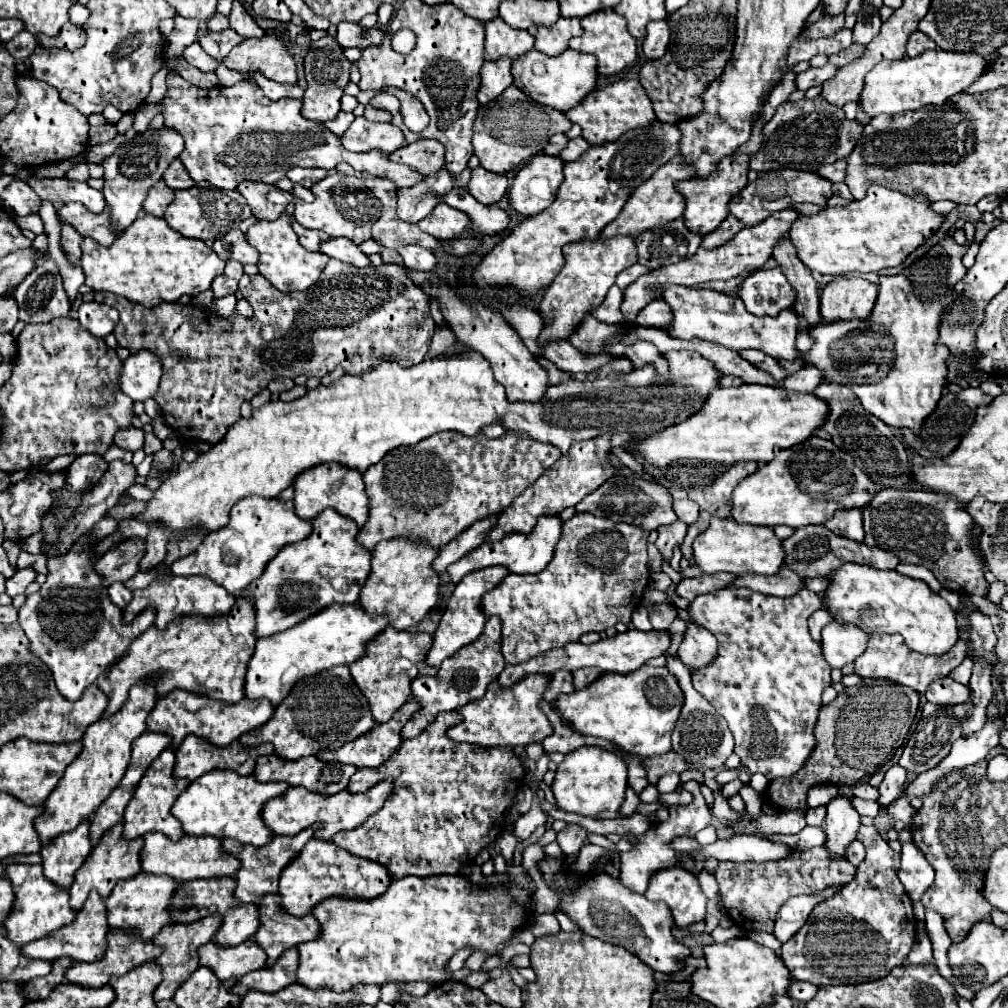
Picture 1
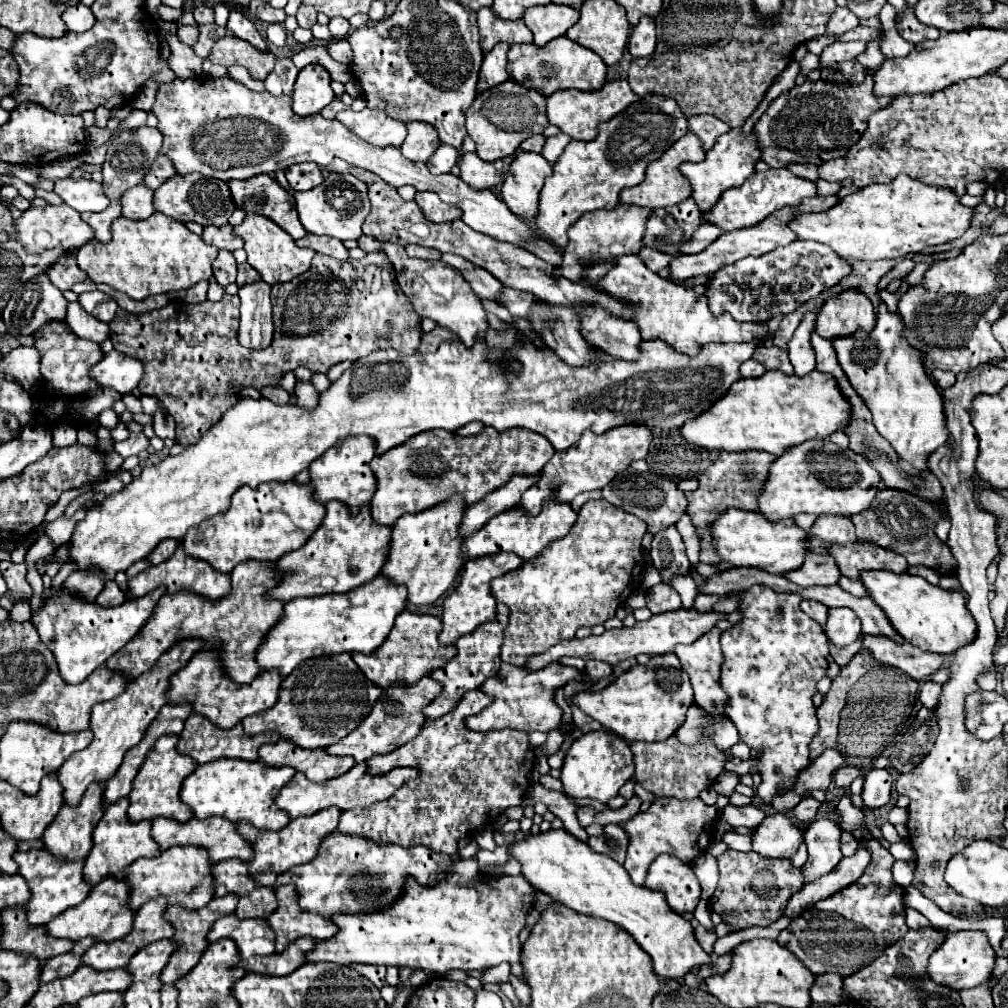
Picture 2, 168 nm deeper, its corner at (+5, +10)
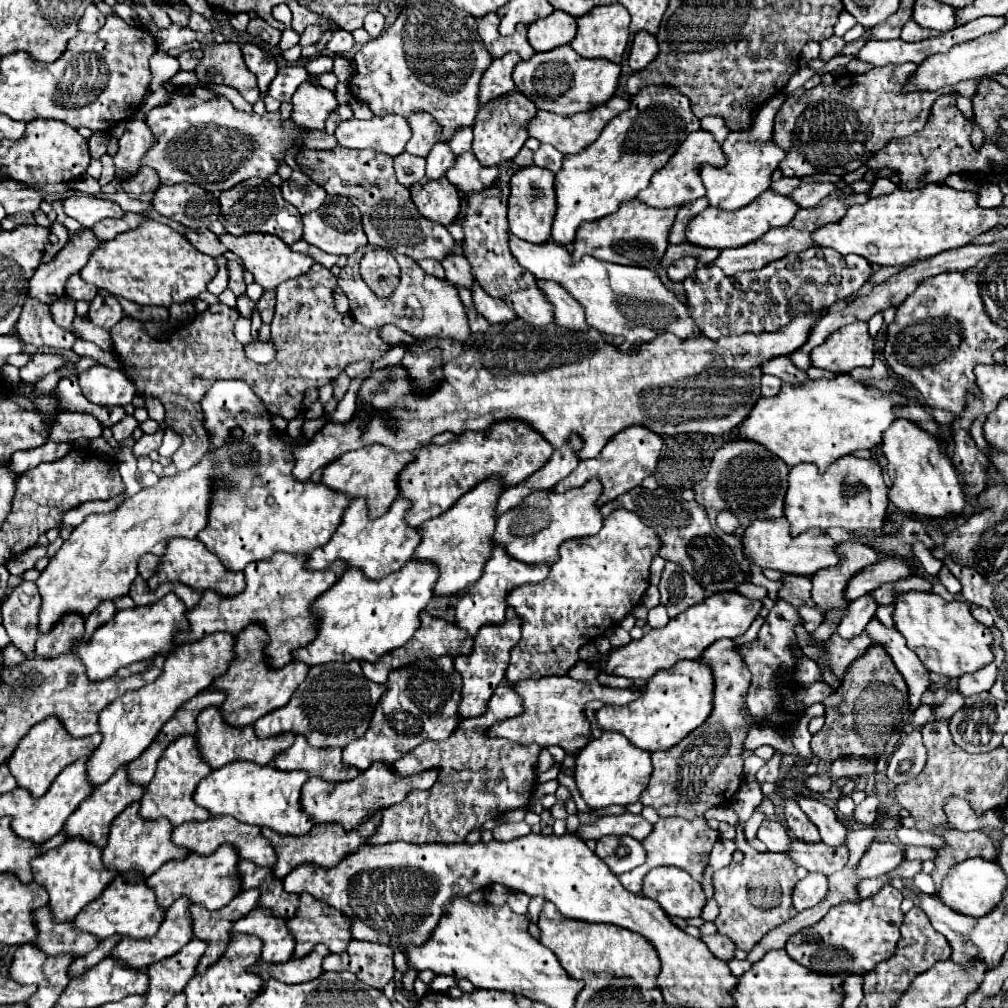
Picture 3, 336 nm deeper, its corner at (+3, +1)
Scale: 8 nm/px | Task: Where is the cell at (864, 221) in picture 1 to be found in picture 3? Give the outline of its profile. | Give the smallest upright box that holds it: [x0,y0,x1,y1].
[814,185,1000,265]

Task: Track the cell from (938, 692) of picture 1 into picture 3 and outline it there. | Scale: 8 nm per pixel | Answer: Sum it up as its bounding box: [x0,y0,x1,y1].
[912,705,934,727]

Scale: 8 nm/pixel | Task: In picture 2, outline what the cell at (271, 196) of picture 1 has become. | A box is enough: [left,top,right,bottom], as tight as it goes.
[228,174,306,240]

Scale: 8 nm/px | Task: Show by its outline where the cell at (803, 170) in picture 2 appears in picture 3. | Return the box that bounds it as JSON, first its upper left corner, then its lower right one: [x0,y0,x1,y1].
[771,177,796,195]

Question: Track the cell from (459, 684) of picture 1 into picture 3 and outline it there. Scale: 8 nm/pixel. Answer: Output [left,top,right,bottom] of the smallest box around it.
[454,607,520,719]

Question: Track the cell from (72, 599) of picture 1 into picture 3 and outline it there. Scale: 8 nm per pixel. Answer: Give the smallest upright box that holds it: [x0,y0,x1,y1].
[72,593,188,681]

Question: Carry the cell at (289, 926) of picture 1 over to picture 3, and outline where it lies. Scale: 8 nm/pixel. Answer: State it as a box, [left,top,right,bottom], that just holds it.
[286,893,350,959]

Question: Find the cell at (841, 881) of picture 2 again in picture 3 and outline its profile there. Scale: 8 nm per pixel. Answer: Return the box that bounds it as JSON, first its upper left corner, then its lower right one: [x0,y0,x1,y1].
[854,841,904,879]

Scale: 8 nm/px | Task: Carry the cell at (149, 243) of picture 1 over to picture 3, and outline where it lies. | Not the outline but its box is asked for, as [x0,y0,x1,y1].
[80,221,218,307]

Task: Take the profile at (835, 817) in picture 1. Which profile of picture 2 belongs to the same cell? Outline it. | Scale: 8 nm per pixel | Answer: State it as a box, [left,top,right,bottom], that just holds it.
[800,820,842,884]

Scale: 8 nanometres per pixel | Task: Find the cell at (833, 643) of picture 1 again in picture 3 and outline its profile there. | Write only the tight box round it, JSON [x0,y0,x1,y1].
[836,595,876,639]

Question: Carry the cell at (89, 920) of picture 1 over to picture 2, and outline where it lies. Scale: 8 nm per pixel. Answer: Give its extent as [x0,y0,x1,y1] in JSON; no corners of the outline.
[46,878,134,942]

